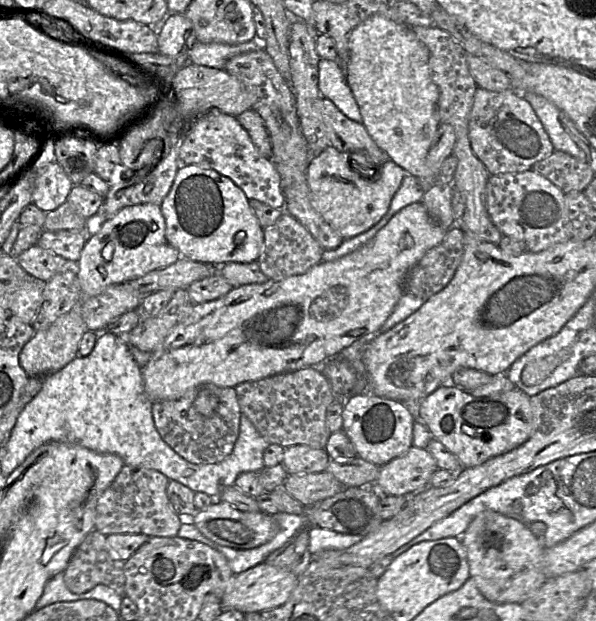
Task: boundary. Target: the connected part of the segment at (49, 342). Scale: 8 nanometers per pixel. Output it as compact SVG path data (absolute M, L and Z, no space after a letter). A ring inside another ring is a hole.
M77 302L66 314L50 326L36 331L20 353L20 364L29 377L46 377L65 367L79 356L79 344L88 328L81 314L81 302Z

